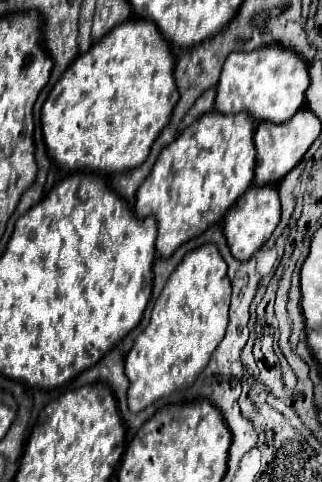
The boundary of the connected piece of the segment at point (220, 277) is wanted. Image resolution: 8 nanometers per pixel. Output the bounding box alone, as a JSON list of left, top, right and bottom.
[126,243,232,413]

